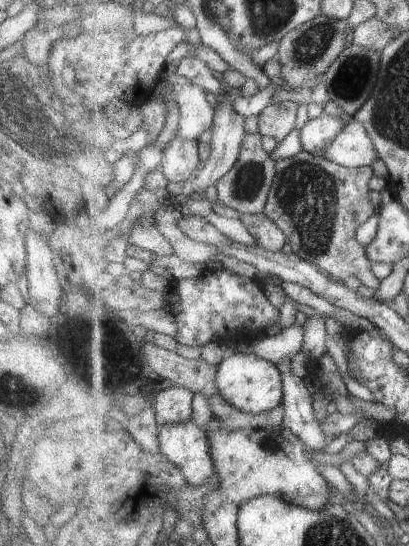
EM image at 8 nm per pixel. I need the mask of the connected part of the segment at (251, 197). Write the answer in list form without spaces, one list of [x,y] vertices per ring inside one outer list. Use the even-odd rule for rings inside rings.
[[[259,132],[246,133],[237,163],[216,185],[218,199],[224,210],[245,213],[245,215],[265,213],[269,192],[277,175],[277,165],[271,154],[263,149],[261,139],[263,137]]]

